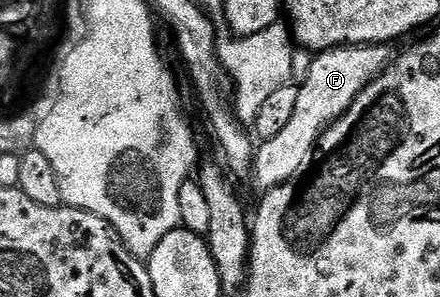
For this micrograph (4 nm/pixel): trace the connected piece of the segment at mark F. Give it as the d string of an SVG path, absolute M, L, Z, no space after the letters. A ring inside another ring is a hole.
M388 45L384 46L338 46L336 50L320 51L312 59L310 71L299 86L299 100L295 103L295 112L291 116L291 121L287 123L287 128L283 128L283 132L279 132L279 136L275 136L271 140L261 142L257 146L257 159L253 165L251 175L252 181L257 181L262 186L262 191L268 192L277 186L281 186L285 182L292 181L298 174L308 165L313 151L317 149L318 140L324 136L325 129L332 126L334 122L338 122L347 112L347 108L351 108L351 104L359 96L359 92L363 92L369 84L371 84L381 73L389 67L389 63L393 61L395 54Z

